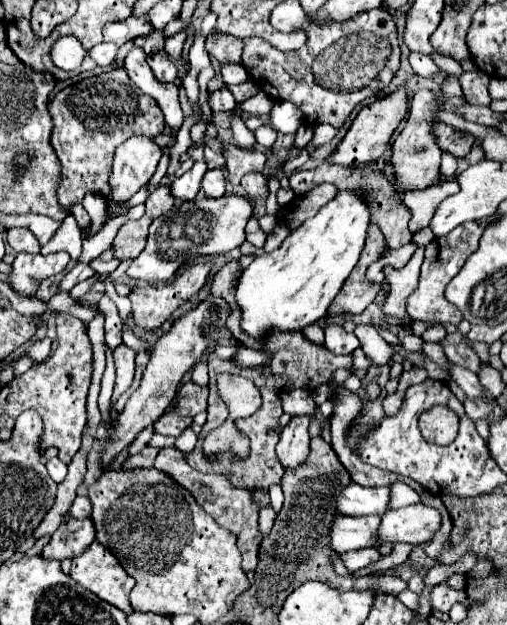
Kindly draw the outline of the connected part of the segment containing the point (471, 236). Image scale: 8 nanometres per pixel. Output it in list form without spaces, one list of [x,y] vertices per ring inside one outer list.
[[[479,221],[461,223],[459,227],[455,227],[453,231],[449,231],[449,235],[443,235],[441,239],[433,239],[427,245],[427,249],[425,249],[425,261],[421,265],[419,287],[407,299],[407,313],[411,315],[411,319],[441,323],[441,325],[443,323],[459,325],[459,321],[463,319],[463,315],[461,315],[461,311],[457,307],[453,307],[453,303],[445,301],[445,287],[459,273],[459,269],[463,267],[465,259],[477,249],[479,239],[481,239],[481,235],[483,235],[485,229],[487,229],[487,225],[481,225]]]

